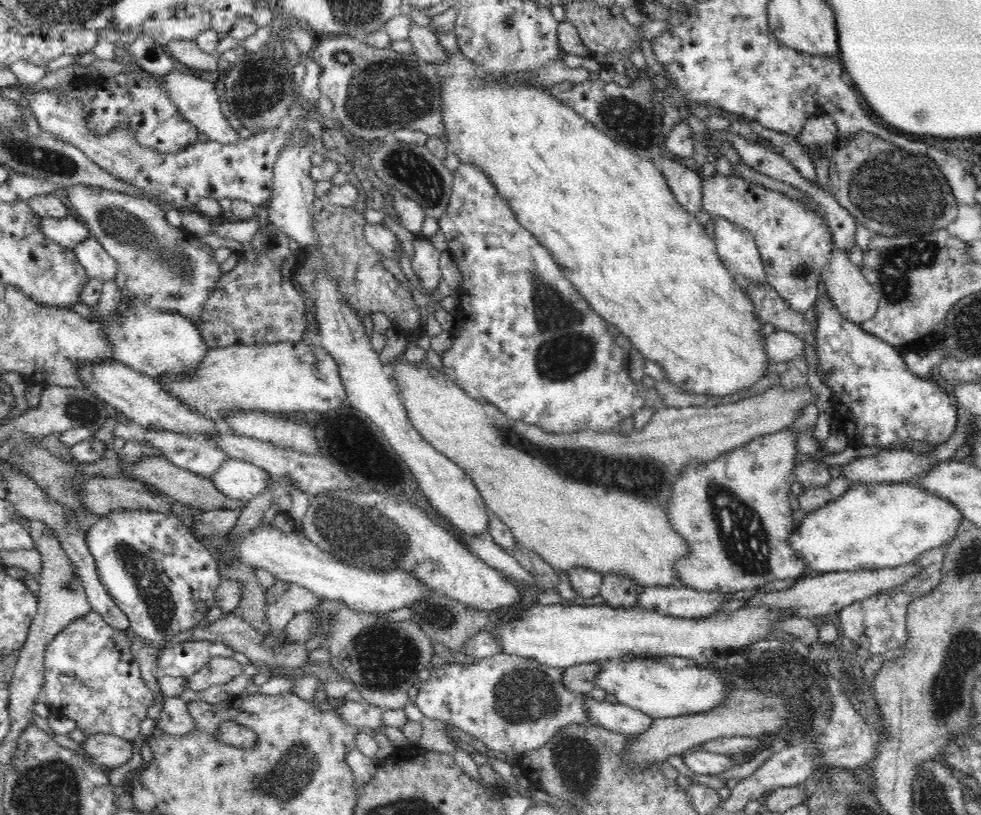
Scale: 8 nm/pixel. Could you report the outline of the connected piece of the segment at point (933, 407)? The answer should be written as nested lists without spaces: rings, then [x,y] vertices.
[[[825,279],[819,282],[819,295],[817,296],[817,303],[815,304],[815,311],[817,312],[817,322],[816,322],[816,344],[815,351],[816,356],[819,360],[817,367],[817,374],[821,377],[823,384],[825,384],[831,390],[830,403],[832,404],[833,410],[838,412],[838,416],[842,416],[842,428],[846,432],[847,439],[851,442],[853,446],[880,446],[884,450],[900,450],[902,449],[902,444],[910,442],[910,440],[920,440],[927,441],[930,444],[936,444],[940,442],[946,442],[950,435],[954,432],[956,428],[956,423],[958,422],[957,411],[960,408],[959,404],[954,400],[952,393],[944,387],[938,380],[925,379],[916,377],[913,375],[906,362],[904,362],[904,355],[902,355],[902,350],[894,346],[886,344],[883,340],[878,339],[876,336],[868,335],[862,327],[858,327],[856,324],[846,320],[834,307],[832,299],[828,299],[828,293],[824,291]]]

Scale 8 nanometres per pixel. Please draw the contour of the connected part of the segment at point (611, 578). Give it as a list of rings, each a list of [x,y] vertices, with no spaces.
[[[607,574],[602,577],[600,595],[608,606],[628,609],[637,606],[639,590],[634,579],[626,575]]]

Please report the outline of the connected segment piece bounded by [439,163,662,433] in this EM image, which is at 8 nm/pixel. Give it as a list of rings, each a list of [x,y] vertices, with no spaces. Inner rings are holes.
[[[461,163],[454,172],[452,194],[449,200],[447,211],[439,219],[439,228],[447,240],[447,249],[457,263],[457,268],[462,274],[463,281],[458,286],[460,294],[459,311],[455,313],[454,329],[451,336],[454,344],[442,354],[446,374],[462,387],[473,399],[482,399],[486,403],[500,409],[508,418],[522,421],[528,424],[535,424],[547,433],[578,432],[580,430],[595,430],[596,432],[610,432],[617,430],[622,420],[628,416],[634,416],[644,406],[651,406],[659,410],[662,404],[662,396],[654,387],[646,388],[642,383],[636,384],[628,375],[624,360],[626,354],[614,342],[608,332],[608,322],[605,321],[592,307],[584,300],[584,297],[574,288],[574,285],[564,276],[563,269],[556,264],[551,252],[542,246],[538,239],[528,232],[518,221],[511,206],[500,197],[496,186],[492,181],[476,168],[475,164]]]

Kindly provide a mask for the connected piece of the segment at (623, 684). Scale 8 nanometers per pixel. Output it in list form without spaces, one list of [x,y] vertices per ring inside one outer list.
[[[634,658],[630,662],[608,659],[601,661],[601,664],[595,686],[614,694],[620,704],[635,708],[653,719],[709,711],[720,704],[725,699],[726,690],[730,690],[730,685],[724,683],[720,672],[716,673],[704,666],[676,670],[655,658]]]

